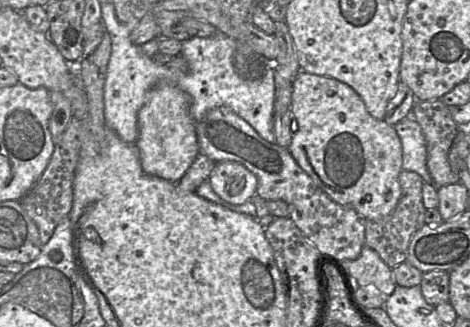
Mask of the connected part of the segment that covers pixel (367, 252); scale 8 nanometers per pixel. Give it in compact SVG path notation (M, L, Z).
M366 245L358 258L340 262L349 276L355 278L361 287L374 284L383 294L389 296L397 286L392 268L381 259L375 250Z

